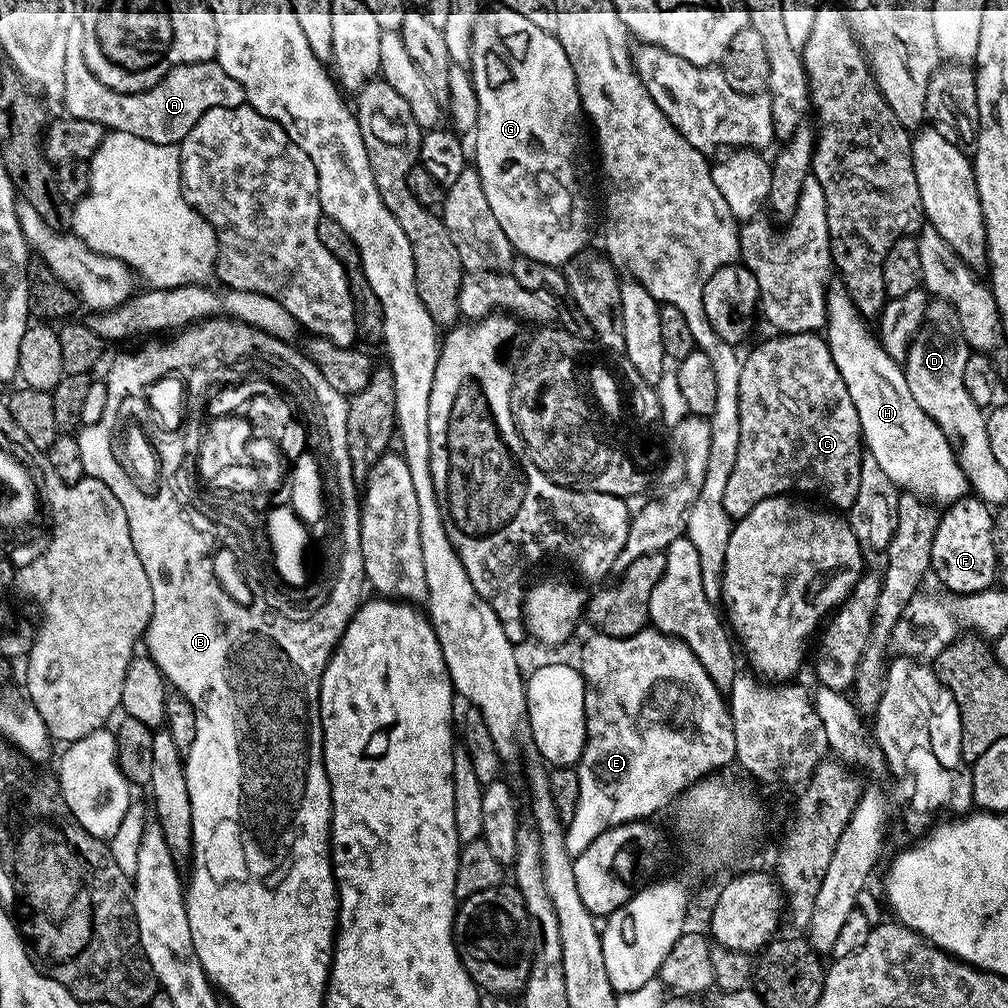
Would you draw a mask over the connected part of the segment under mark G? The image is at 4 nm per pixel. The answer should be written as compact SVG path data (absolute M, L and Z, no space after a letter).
M503 6L477 11L474 30L472 31L472 63L470 65L472 85L478 94L478 126L474 143L476 143L476 156L474 152L474 167L480 175L482 190L486 190L486 202L490 202L490 211L495 220L502 226L503 233L519 255L534 258L543 264L562 266L570 258L574 258L584 251L588 240L588 223L592 220L592 180L588 177L588 144L584 141L584 128L586 132L586 117L584 108L580 104L578 82L574 78L574 70L570 66L570 58L566 58L566 50L558 42L555 34L541 30L534 26L522 14Z

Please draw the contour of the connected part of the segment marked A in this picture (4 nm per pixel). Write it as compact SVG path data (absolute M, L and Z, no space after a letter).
M79 35L66 38L66 82L62 105L64 112L74 118L98 122L105 130L134 134L146 142L179 145L190 134L194 122L215 108L236 108L245 103L244 91L222 66L211 60L201 64L174 66L154 86L145 92L119 92L110 90L90 74L84 61L84 42Z

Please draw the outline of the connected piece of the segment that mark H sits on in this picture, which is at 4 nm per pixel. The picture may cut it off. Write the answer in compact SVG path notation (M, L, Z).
M842 286L833 287L828 293L828 349L834 358L834 366L838 366L838 374L842 374L842 382L846 382L846 390L850 390L850 402L854 402L854 410L858 410L860 434L867 455L878 462L878 466L882 466L882 474L886 474L886 478L890 478L897 489L919 496L933 505L947 506L969 495L970 485L966 474L960 469L958 452L953 441L941 430L938 422L934 422L934 418L930 418L930 414L926 414L926 410L922 410L918 402L914 402L914 394L910 394L903 367L888 356L877 337L871 331L868 333L864 324L867 324L865 317L854 306L846 289Z

